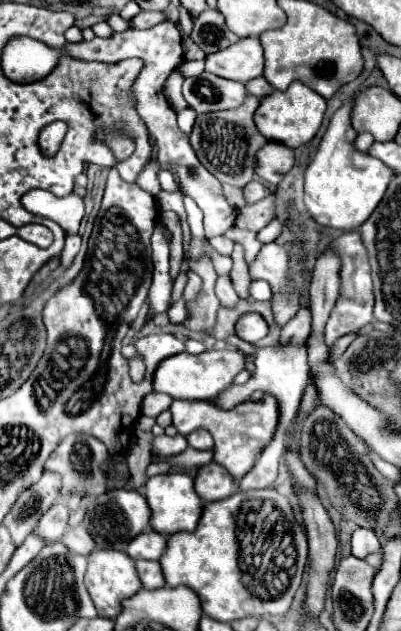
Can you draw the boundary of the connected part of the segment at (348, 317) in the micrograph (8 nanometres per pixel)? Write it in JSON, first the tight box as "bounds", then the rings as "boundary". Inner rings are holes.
{"bounds":[324,232,374,346],"boundary":[[[348,232],[340,238],[336,238],[332,242],[336,254],[342,260],[342,270],[340,270],[340,278],[342,278],[342,286],[340,286],[340,298],[330,314],[330,320],[326,324],[324,330],[324,342],[328,342],[328,346],[348,334],[348,332],[356,332],[362,326],[370,324],[374,320],[372,316],[372,308],[374,308],[374,294],[372,294],[372,276],[370,276],[370,262],[368,262],[368,250],[360,238],[360,232]]]}

